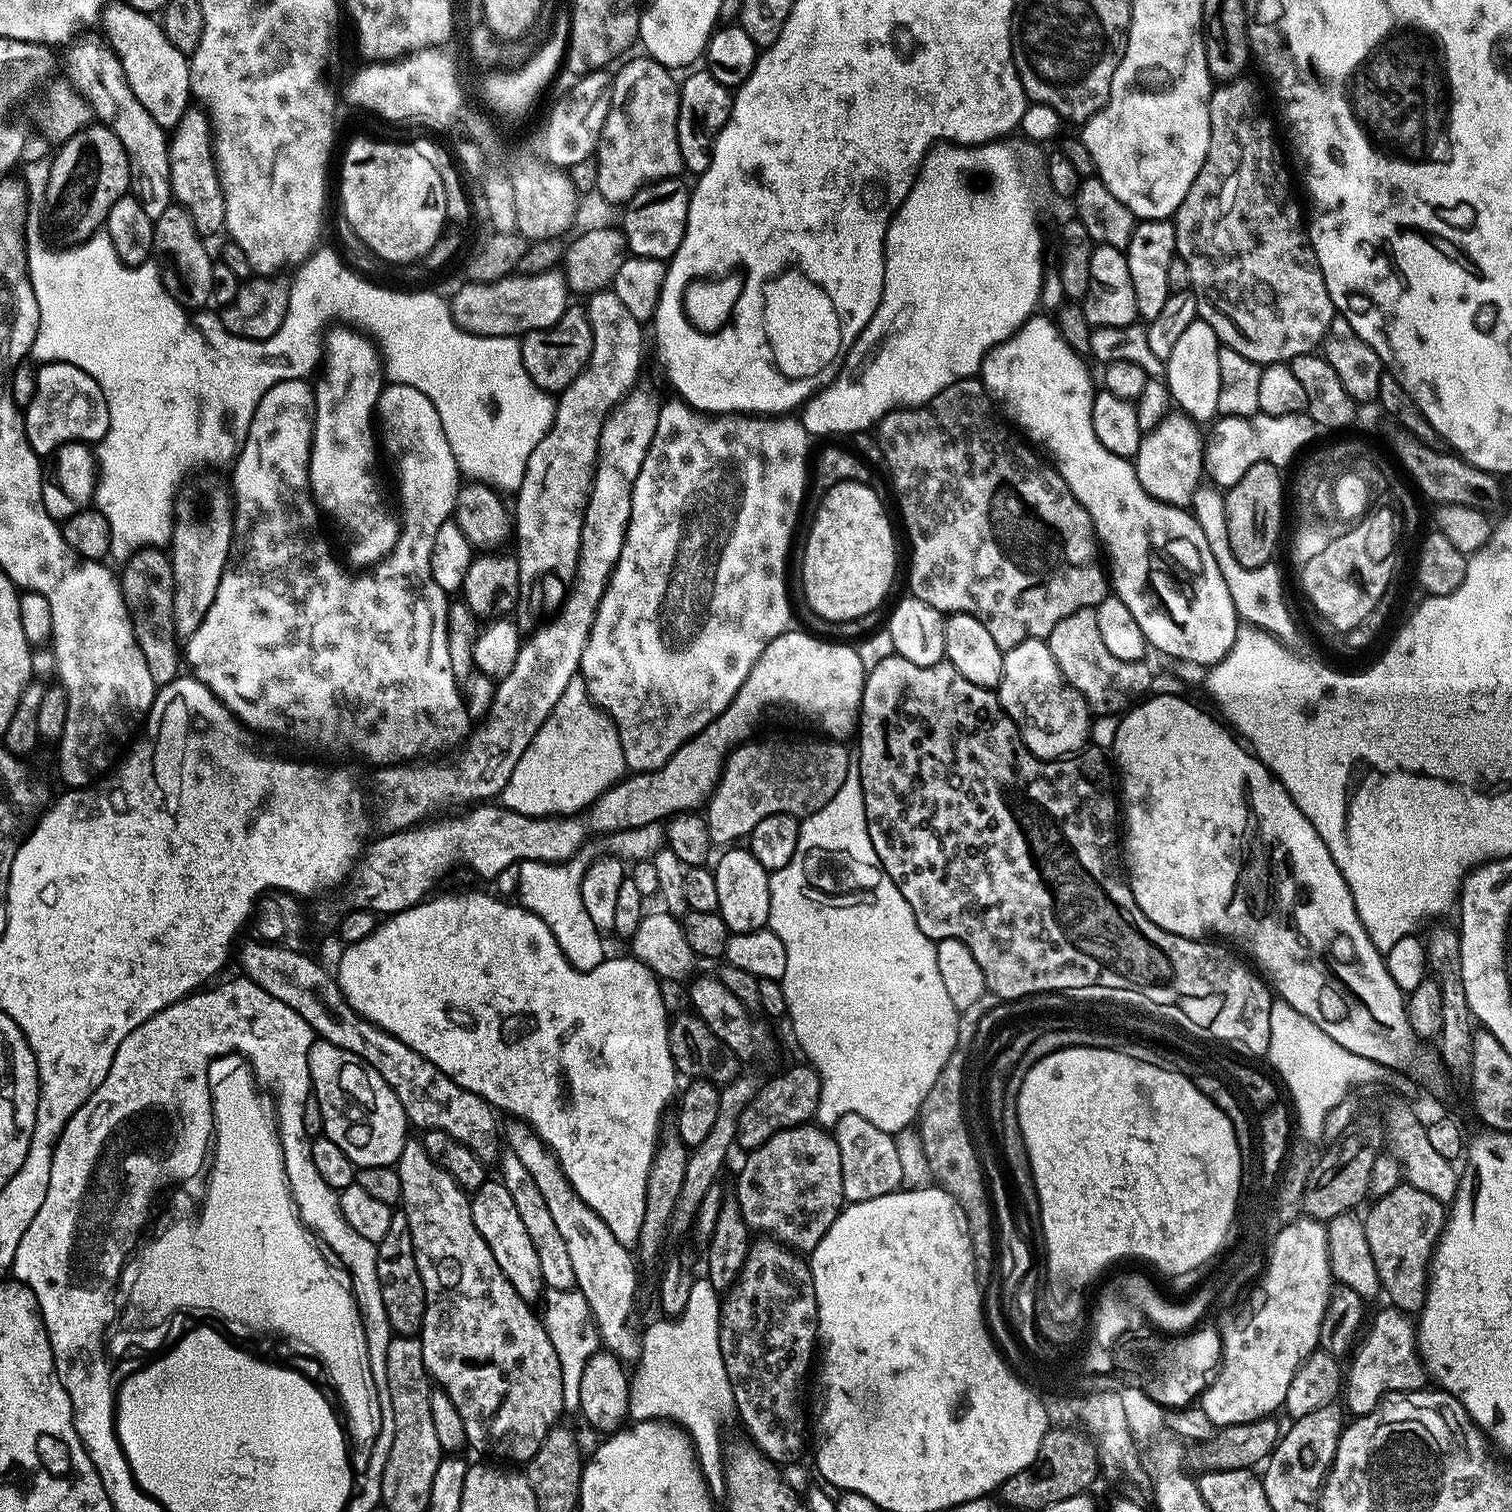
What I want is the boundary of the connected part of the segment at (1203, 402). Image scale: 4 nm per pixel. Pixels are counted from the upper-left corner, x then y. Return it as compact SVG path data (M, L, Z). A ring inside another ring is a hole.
M1198 318L1186 326L1185 332L1177 339L1170 358L1165 361L1164 381L1173 403L1185 415L1198 424L1217 417L1219 377L1218 354L1222 342L1215 325L1204 318Z

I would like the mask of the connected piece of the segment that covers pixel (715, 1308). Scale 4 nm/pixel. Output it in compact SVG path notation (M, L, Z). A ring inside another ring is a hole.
M707 1278L693 1279L690 1286L690 1298L686 1301L686 1310L682 1310L682 1314L675 1318L660 1318L657 1324L649 1326L645 1332L642 1332L640 1342L640 1358L635 1361L634 1371L630 1376L628 1386L628 1414L632 1418L647 1418L650 1420L659 1420L665 1418L667 1421L675 1422L679 1427L688 1433L692 1440L692 1446L696 1449L696 1459L700 1461L700 1471L704 1474L704 1481L708 1484L708 1491L713 1494L720 1494L724 1491L724 1464L722 1461L722 1444L720 1448L720 1411L726 1406L732 1404L732 1387L728 1381L726 1374L726 1366L722 1362L722 1350L720 1349L720 1301L721 1293L716 1293L717 1285Z

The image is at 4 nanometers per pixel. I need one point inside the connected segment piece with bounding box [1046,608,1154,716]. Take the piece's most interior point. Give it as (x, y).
(1110, 687)

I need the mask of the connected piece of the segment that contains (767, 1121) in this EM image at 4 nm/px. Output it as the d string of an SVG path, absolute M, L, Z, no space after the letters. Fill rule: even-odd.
M811 1066L803 1067L788 1068L781 1076L774 1077L765 1088L757 1087L756 1096L744 1107L738 1118L736 1144L739 1147L744 1147L744 1150L757 1148L774 1134L809 1123L815 1117L820 1101L820 1075Z

